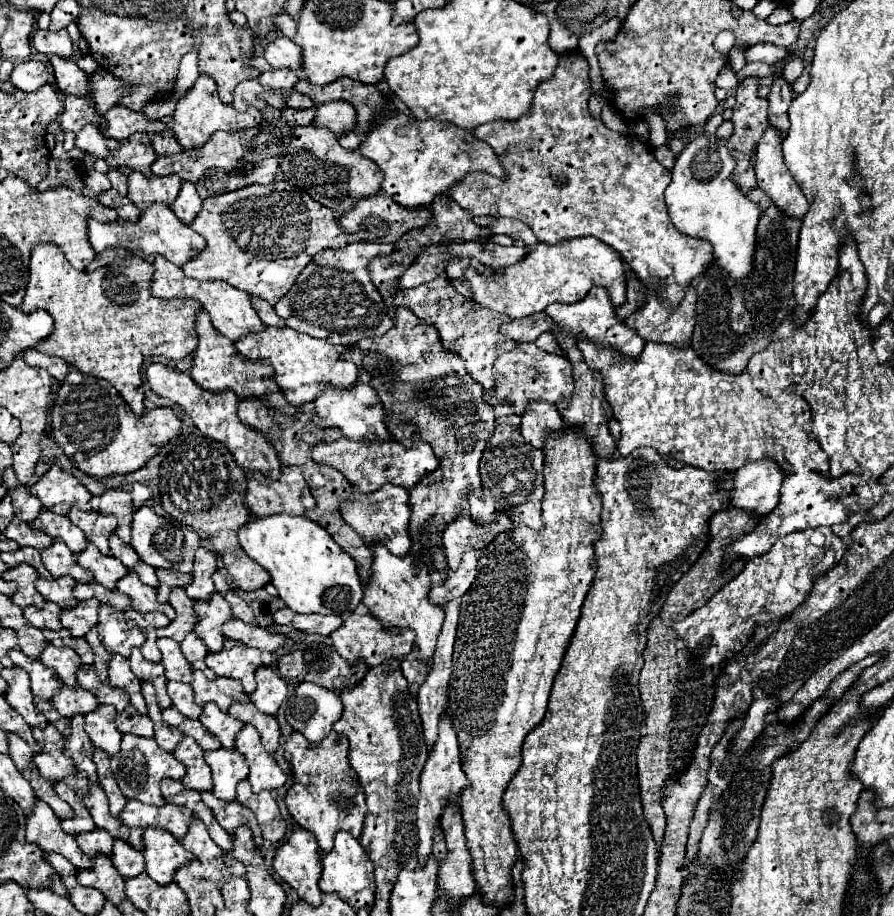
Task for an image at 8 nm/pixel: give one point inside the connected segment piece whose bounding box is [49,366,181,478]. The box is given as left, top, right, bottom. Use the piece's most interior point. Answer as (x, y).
(92, 424)

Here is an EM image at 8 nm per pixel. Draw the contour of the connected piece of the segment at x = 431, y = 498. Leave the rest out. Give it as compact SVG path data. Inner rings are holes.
M397 308L391 332L385 332L381 338L357 340L341 354L341 358L359 368L359 382L371 384L379 392L377 396L387 416L385 424L393 438L411 444L411 434L417 430L421 438L431 444L439 460L439 468L423 476L411 490L409 532L413 536L415 556L421 558L419 548L425 548L423 554L429 554L431 564L439 572L445 572L447 562L439 544L439 534L445 524L455 520L463 510L463 500L467 498L469 488L481 496L479 460L495 430L493 406L483 400L485 390L471 378L463 360L439 344L437 330L407 308ZM419 532L429 534L425 536L425 542L419 540Z

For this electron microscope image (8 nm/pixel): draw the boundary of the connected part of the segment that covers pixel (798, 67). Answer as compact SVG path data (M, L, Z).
M791 56L787 60L783 60L783 76L787 78L787 82L795 82L803 72L803 60L797 56Z

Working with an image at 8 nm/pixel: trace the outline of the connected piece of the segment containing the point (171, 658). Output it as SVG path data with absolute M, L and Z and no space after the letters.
M157 638L157 648L163 654L163 668L167 680L177 680L177 682L191 682L191 664L183 660L183 654L179 652L179 644L171 638Z

